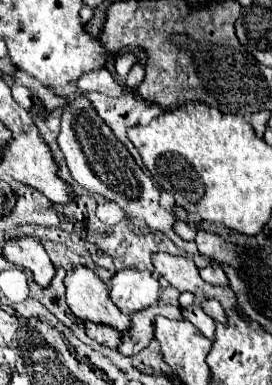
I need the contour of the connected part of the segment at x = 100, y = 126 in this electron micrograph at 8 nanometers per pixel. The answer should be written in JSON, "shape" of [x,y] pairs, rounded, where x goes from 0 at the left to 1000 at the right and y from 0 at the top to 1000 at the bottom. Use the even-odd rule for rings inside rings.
{"shape":[[[279,249],[257,281],[228,296],[228,338],[213,348],[213,379],[243,405],[250,442],[265,462],[316,488],[324,499],[368,504],[390,519],[441,530],[471,561],[529,571],[559,597],[596,603],[647,639],[695,662],[735,662],[721,631],[662,623],[640,603],[640,577],[654,571],[632,535],[588,535],[588,494],[559,478],[559,468],[507,436],[478,395],[426,364],[412,338],[360,306],[353,286],[309,249]]]}

